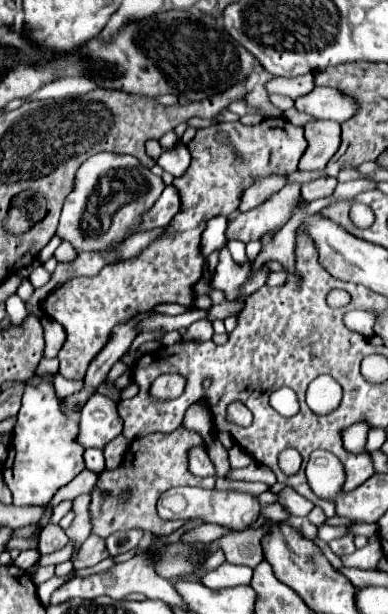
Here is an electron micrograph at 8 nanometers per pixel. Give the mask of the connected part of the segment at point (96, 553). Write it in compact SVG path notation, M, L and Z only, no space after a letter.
M89 535L83 545L79 547L73 563L75 563L75 569L85 569L85 567L93 567L97 565L99 561L103 561L105 557L109 557L109 551L105 547L105 539L103 537L95 537L95 535Z

